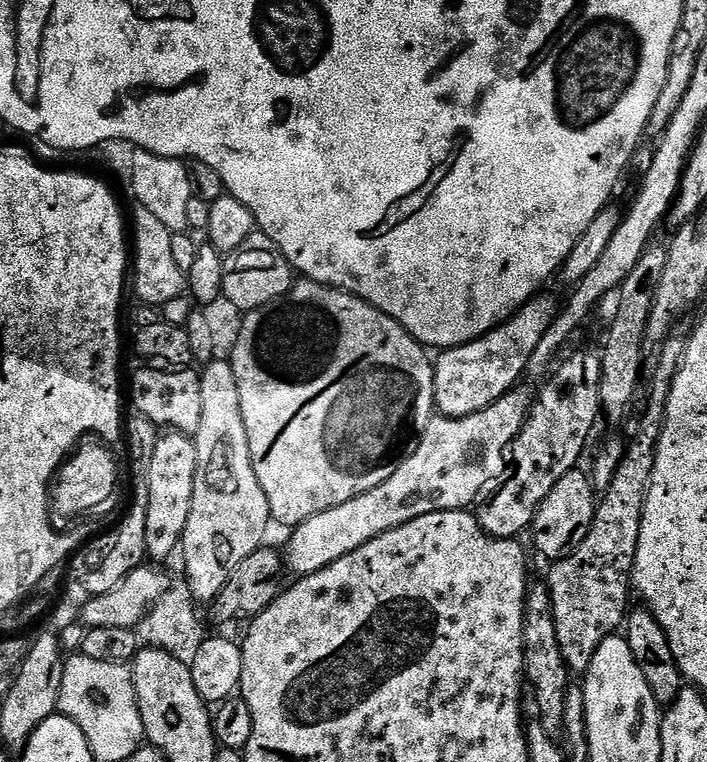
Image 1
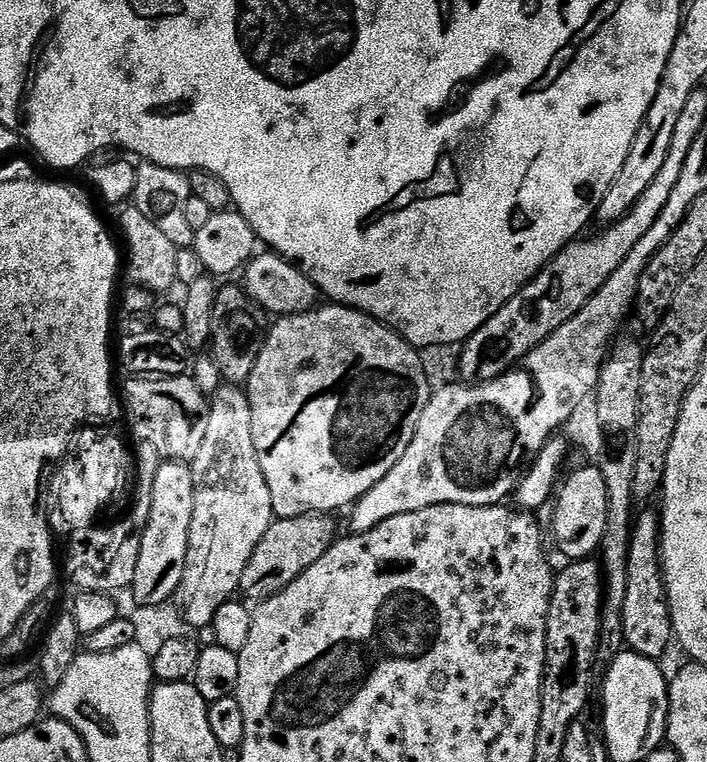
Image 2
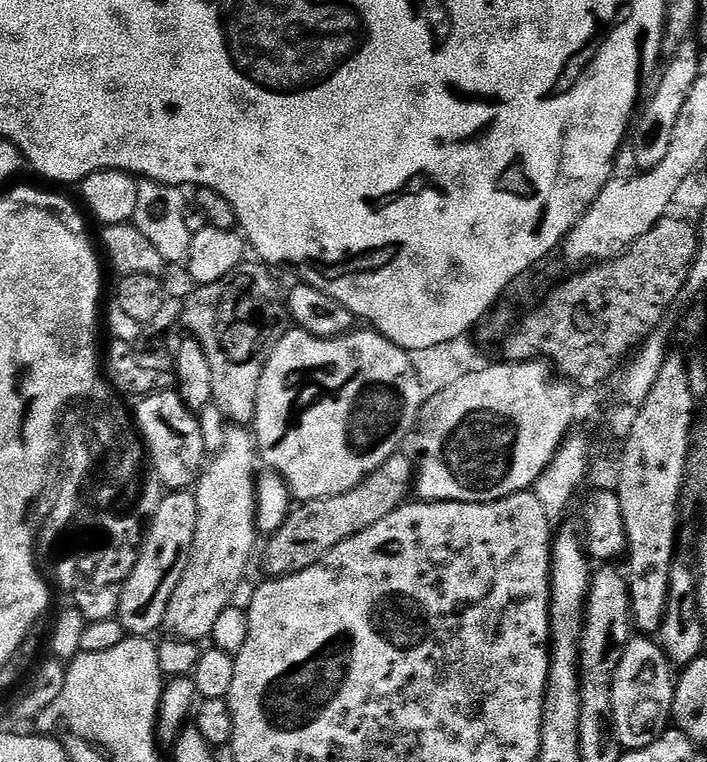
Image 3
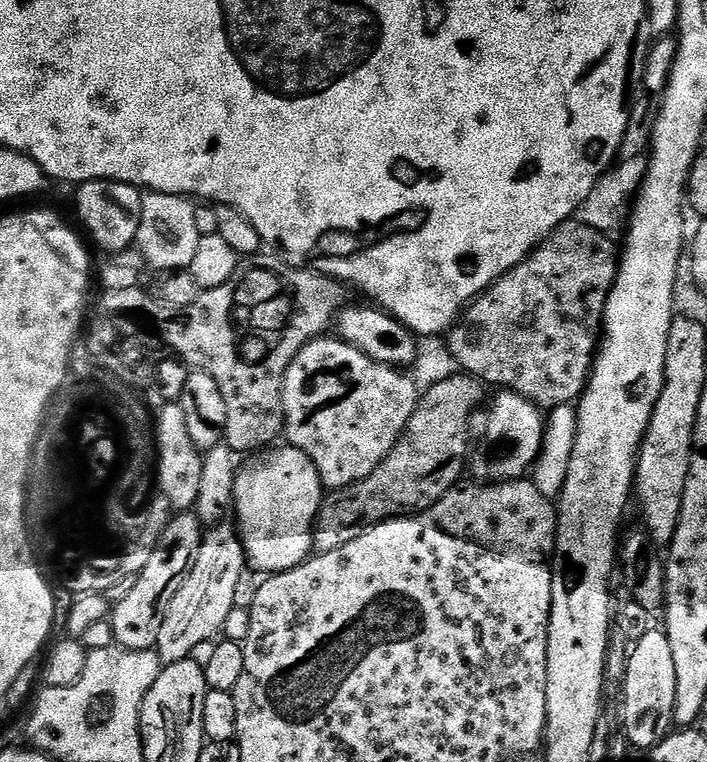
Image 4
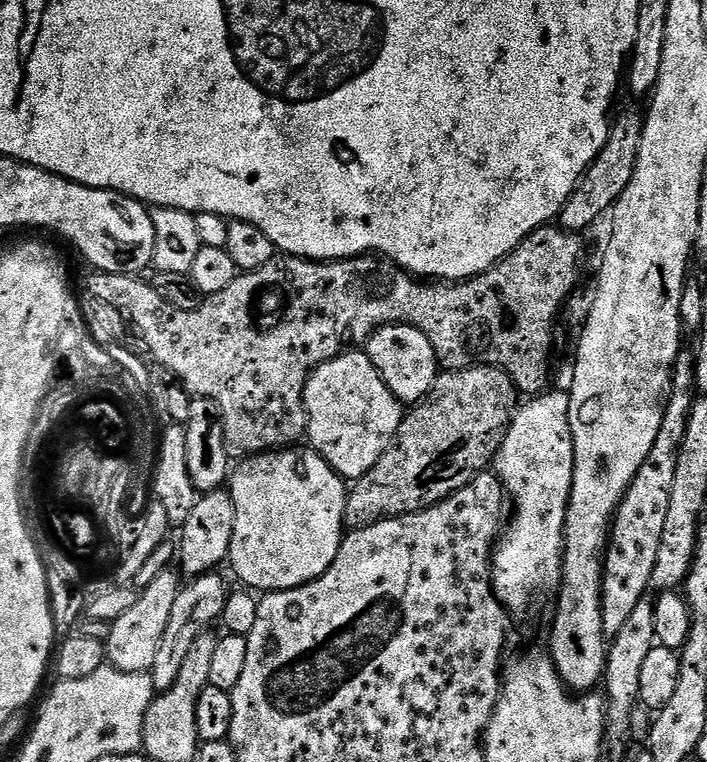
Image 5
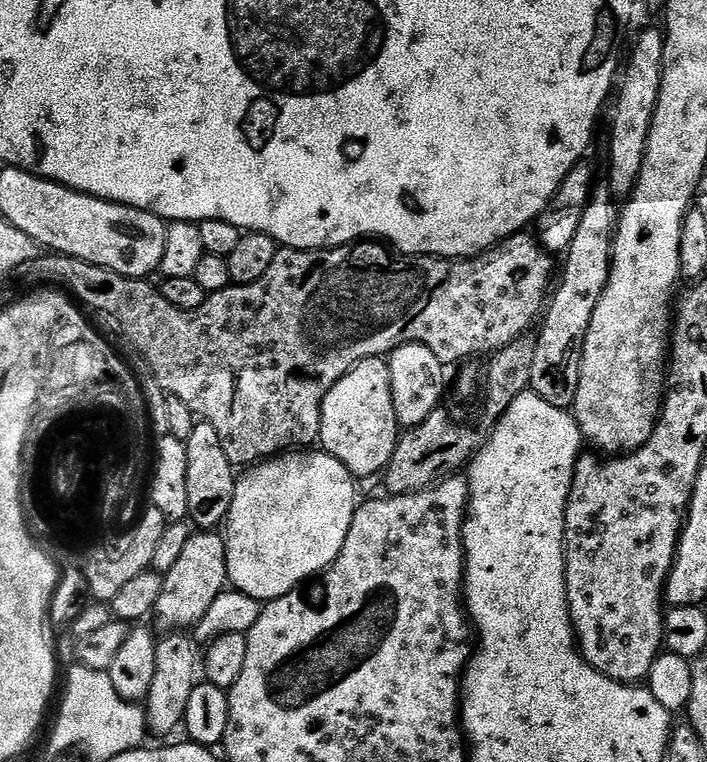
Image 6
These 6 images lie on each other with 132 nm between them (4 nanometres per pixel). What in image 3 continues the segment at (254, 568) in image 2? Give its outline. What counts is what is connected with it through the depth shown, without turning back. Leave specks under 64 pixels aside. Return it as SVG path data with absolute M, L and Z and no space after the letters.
M405 454L389 458L378 470L371 472L358 486L342 494L334 494L317 500L305 500L289 511L283 526L267 537L268 545L264 548L264 568L269 577L289 576L306 566L314 566L334 546L370 530L374 522L382 522L409 499L414 488L414 460Z

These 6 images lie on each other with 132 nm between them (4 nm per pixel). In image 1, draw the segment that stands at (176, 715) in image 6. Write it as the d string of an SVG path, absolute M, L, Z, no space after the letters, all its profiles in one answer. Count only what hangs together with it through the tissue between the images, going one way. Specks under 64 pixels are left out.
M213 358L207 361L200 372L200 385L202 386L202 422L194 434L198 466L194 470L194 502L190 502L190 518L186 522L186 530L182 541L182 553L184 552L184 572L182 572L182 576L183 579L188 581L189 594L193 601L211 605L215 601L216 595L222 590L222 586L226 586L230 574L236 567L246 558L250 558L250 554L257 552L265 543L264 535L268 532L268 524L270 525L272 515L270 514L270 502L266 502L266 494L262 490L262 486L258 486L258 474L254 474L254 466L250 462L250 442L246 438L246 422L242 422L242 406L238 402L238 382L234 382L234 370L231 363L224 358Z

